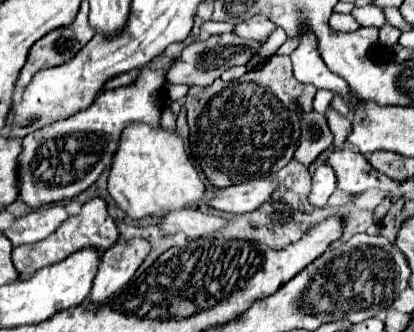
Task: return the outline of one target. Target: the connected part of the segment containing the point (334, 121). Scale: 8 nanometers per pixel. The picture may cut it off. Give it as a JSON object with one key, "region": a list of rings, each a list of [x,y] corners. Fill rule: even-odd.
{"region":[[[329,109],[329,127],[331,127],[331,133],[333,133],[333,137],[335,137],[335,141],[333,141],[333,145],[337,145],[337,147],[343,147],[345,145],[345,141],[347,141],[347,135],[349,135],[349,131],[351,131],[351,119],[345,119],[345,117],[341,117],[339,113],[335,113],[333,109]]]}

